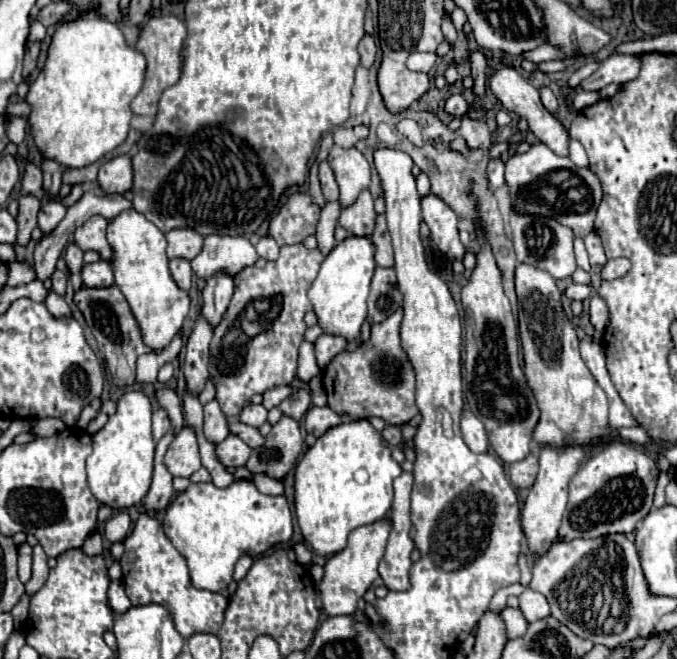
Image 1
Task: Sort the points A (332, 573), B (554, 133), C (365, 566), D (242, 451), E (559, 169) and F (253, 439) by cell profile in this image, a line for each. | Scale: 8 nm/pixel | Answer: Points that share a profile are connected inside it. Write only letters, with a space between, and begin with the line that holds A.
A C
B
D
E
F

